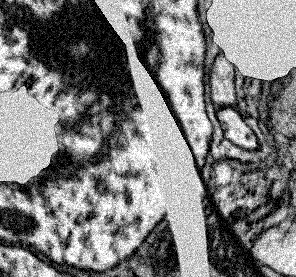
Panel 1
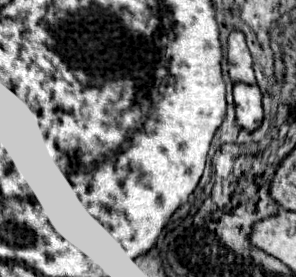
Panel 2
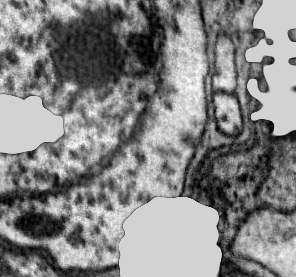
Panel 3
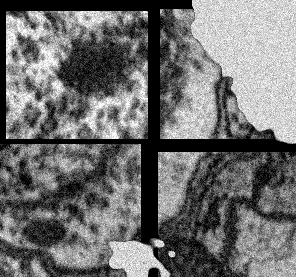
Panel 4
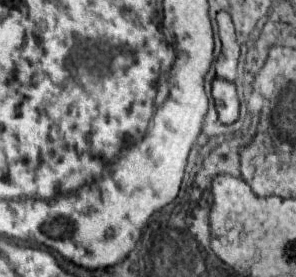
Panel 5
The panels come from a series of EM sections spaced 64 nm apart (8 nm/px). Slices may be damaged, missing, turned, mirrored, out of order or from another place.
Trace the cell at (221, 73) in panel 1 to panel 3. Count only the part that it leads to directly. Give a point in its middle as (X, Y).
(225, 61)

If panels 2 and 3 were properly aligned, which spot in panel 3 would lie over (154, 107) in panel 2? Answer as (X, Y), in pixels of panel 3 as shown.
(138, 119)

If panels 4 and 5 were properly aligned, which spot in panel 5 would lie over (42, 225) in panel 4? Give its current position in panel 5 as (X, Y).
(49, 219)

